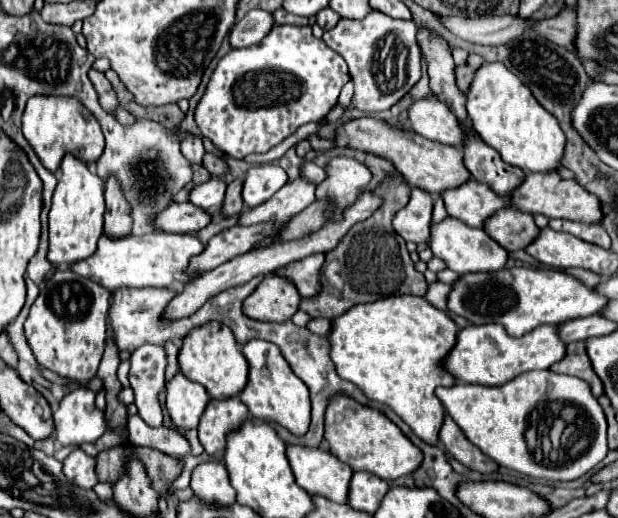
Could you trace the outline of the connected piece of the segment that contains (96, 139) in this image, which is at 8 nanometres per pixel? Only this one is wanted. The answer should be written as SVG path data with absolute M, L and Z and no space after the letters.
M33 96L27 102L27 108L23 112L23 134L29 142L29 146L35 150L39 156L41 164L49 170L55 172L63 160L65 154L73 154L77 160L91 164L97 162L99 156L103 154L105 142L103 142L103 132L95 116L91 116L83 104L71 98L45 98L45 96Z

